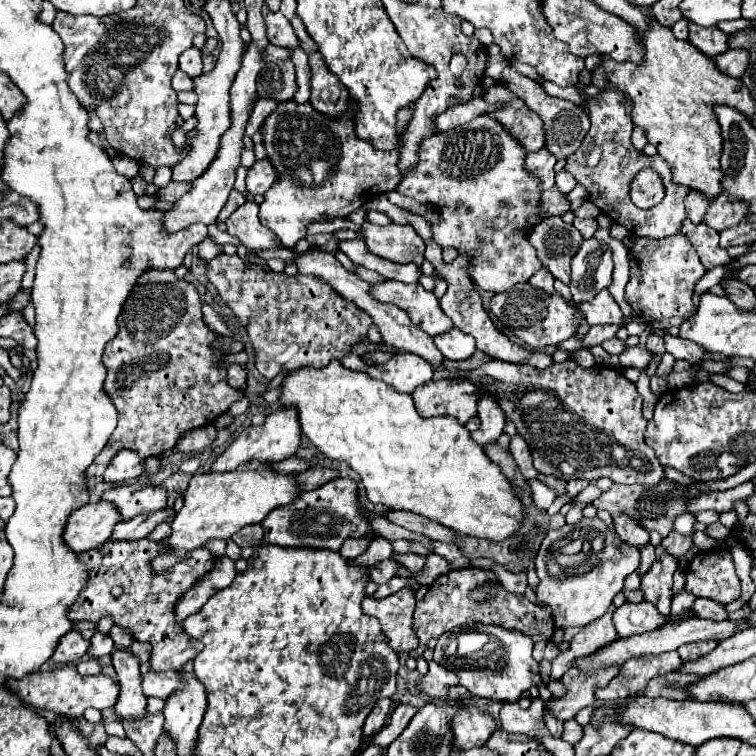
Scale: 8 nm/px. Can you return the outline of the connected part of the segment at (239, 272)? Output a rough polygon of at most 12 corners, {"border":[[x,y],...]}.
{"border":[[227,254],[207,276],[255,366],[325,368],[373,322],[317,276]]}

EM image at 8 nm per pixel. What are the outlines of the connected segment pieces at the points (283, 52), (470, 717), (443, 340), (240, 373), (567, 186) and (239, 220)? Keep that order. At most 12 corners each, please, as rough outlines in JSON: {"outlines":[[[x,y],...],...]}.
{"outlines":[[[268,44],[262,56],[265,62],[290,59],[289,50]],[[461,708],[451,720],[455,748],[483,746],[495,718],[481,708]],[[453,328],[435,336],[449,360],[467,360],[475,352],[473,336]],[[238,363],[228,367],[227,381],[245,389],[247,371]],[[557,172],[557,188],[569,194],[575,188],[575,178],[565,172]],[[245,202],[227,218],[227,232],[247,248],[277,248],[259,222],[259,204]]]}

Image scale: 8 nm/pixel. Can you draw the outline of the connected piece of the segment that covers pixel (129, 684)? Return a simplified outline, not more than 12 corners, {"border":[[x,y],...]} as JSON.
{"border":[[129,648],[113,652],[119,676],[117,716],[147,714],[141,660]]}

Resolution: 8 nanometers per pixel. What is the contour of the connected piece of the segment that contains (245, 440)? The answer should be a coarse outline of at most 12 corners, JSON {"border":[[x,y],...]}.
{"border":[[295,408],[267,414],[245,428],[211,472],[231,472],[249,460],[281,462],[297,452]]}

